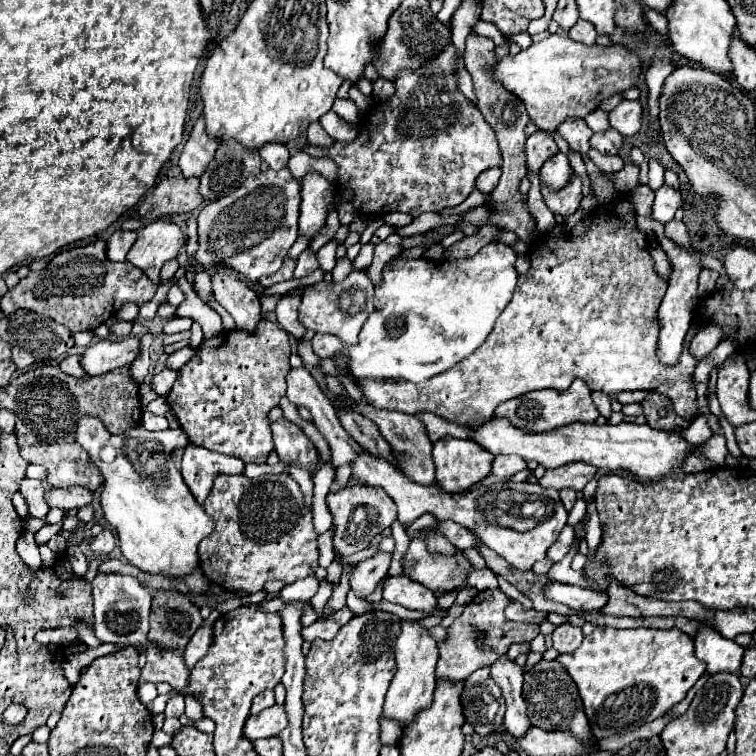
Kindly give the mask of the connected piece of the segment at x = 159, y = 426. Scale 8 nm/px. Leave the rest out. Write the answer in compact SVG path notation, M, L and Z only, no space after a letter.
M144 410L144 416L142 416L142 424L148 428L148 430L166 430L168 428L168 420L164 416L156 416L148 410Z

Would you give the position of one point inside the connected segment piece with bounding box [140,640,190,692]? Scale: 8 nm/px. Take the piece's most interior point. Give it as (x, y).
(169, 667)

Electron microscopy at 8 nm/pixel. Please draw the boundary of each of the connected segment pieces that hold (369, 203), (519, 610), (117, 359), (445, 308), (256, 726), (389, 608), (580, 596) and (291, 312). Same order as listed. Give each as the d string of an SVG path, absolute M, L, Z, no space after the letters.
M450 46L422 68L400 72L396 78L396 94L372 108L370 118L368 114L362 116L360 136L354 142L336 142L328 150L316 148L308 142L302 146L302 150L310 156L330 156L338 164L338 186L354 190L354 208L358 212L404 212L410 216L420 216L422 212L438 212L446 206L458 206L476 188L476 178L486 168L502 166L502 152L498 152L494 130L486 124L482 112L456 88L454 56L456 50L454 46Z
M510 600L510 604L506 606L506 618L514 620L514 622L532 622L532 624L540 624L546 618L546 612L536 612L536 610L526 610L520 602Z
M130 336L124 340L100 340L86 348L82 356L82 368L90 376L98 376L102 372L110 372L120 366L130 366L140 354L140 338Z
M498 242L484 246L478 254L462 260L400 260L394 268L384 268L384 280L376 286L374 312L360 330L360 342L356 346L342 344L332 334L314 334L312 348L320 358L332 358L334 354L346 354L350 358L350 372L354 378L398 378L414 384L424 382L440 372L446 372L466 356L470 356L490 334L496 318L502 314L516 286L518 272L514 268L518 254L512 246Z
M270 706L266 710L262 710L256 716L250 716L244 724L244 736L254 742L260 738L270 738L270 736L278 736L280 730L284 730L288 724L286 720L286 712L284 706Z
M383 599L380 602L373 603L371 611L374 610L384 610L386 612L396 614L396 616L398 616L401 620L419 620L420 618L429 616L428 614L424 614L423 612L408 610L403 606L392 604Z
M548 582L544 588L544 596L552 602L560 602L572 610L582 610L582 612L602 608L608 600L606 594L600 594L582 586L562 584L562 582Z
M282 296L276 306L276 316L278 316L278 324L288 334L300 340L306 330L298 322L298 304L300 304L300 296Z

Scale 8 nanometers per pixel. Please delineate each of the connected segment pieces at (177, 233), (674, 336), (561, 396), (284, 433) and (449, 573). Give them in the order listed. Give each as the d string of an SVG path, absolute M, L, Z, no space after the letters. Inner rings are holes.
M156 220L138 230L138 238L128 252L128 262L138 266L158 282L164 262L174 260L186 246L186 236L178 224L168 220Z
M636 216L637 227L643 233L654 233L659 236L658 242L660 246L664 248L666 256L670 258L672 262L672 268L674 272L670 274L668 278L668 290L666 290L666 296L658 308L658 322L660 322L660 334L658 334L658 360L666 366L674 366L678 364L678 356L684 348L684 336L692 324L692 318L694 318L694 308L696 308L696 302L698 302L698 274L702 270L700 266L700 260L696 258L694 252L688 252L684 248L680 248L678 244L674 244L670 238L666 238L663 234L663 224L660 222L648 218L645 216Z
M576 378L568 390L558 392L558 390L536 390L536 392L528 392L524 396L512 398L502 402L496 412L496 418L508 418L514 428L520 428L524 432L546 432L546 430L554 430L572 422L596 422L596 418L600 416L596 406L592 404L590 398L590 388ZM520 404L522 404L522 414L520 414Z
M286 418L272 422L272 436L280 462L284 462L286 466L298 466L310 474L316 472L320 454L296 424L288 422Z
M410 540L404 556L404 572L410 580L424 584L432 592L448 592L466 586L466 574L472 564L458 552L454 558L430 554L422 540Z

